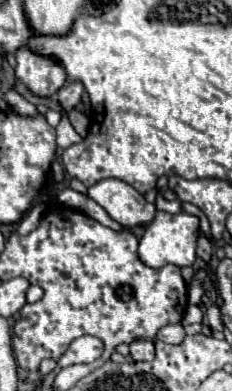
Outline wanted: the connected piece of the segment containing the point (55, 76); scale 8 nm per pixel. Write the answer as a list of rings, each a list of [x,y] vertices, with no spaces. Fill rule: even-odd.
[[[22,47],[22,49],[16,51],[16,61],[18,61],[18,65],[16,65],[16,77],[18,77],[24,85],[28,85],[28,89],[30,89],[34,95],[38,95],[38,97],[52,97],[52,95],[56,95],[56,91],[66,83],[66,71],[64,71],[64,67],[60,65],[60,61],[56,61],[54,57],[38,55],[38,53],[34,53],[34,51]]]

